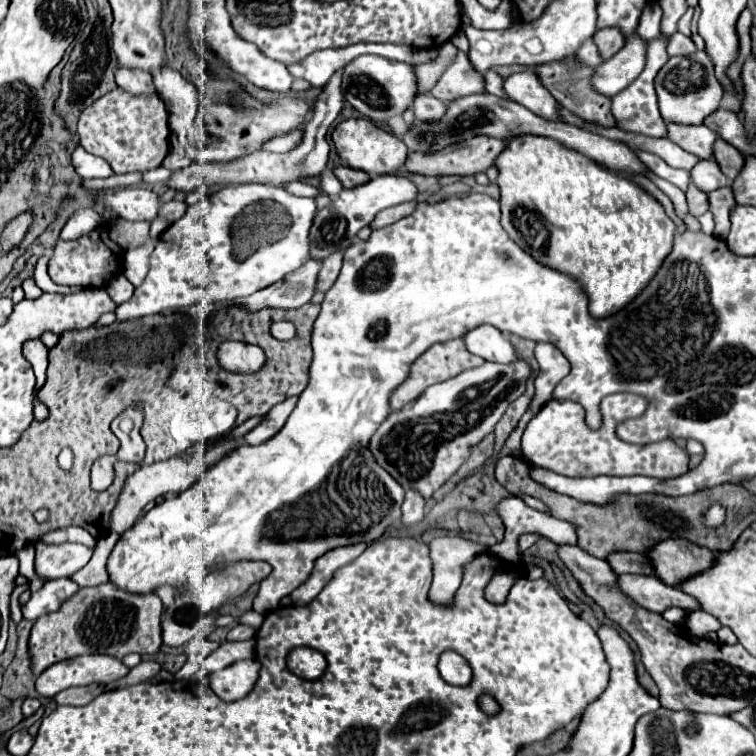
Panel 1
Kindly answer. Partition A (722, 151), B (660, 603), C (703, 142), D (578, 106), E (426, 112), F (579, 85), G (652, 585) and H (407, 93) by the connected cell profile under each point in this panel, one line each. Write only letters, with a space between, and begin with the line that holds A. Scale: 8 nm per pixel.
A
B G
C
D F
E
H

